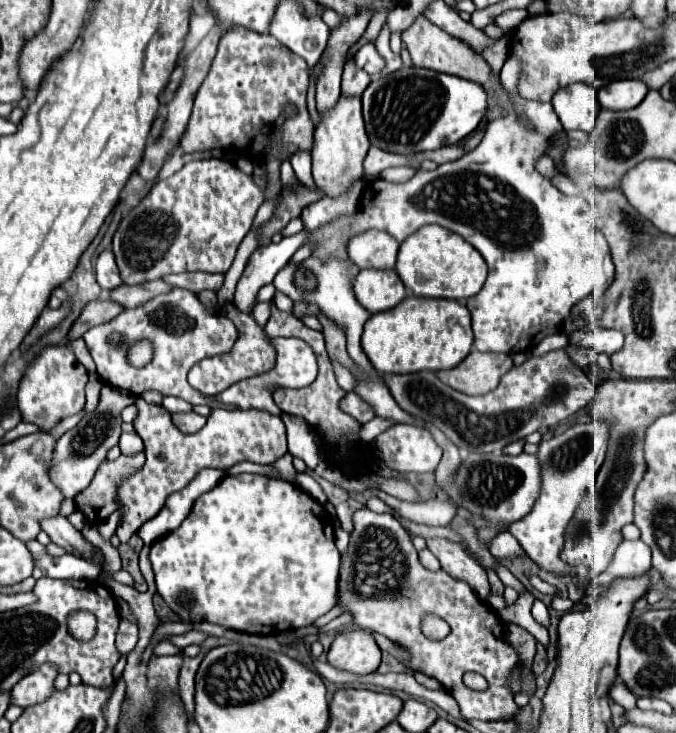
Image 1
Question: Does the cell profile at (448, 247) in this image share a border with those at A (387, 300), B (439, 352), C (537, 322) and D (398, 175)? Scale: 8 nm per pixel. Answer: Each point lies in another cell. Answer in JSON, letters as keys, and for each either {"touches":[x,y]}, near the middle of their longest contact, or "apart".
{"A":{"touches":[401,280]},"B":{"touches":[437,297]},"C":{"touches":[464,240]},"D":"apart"}

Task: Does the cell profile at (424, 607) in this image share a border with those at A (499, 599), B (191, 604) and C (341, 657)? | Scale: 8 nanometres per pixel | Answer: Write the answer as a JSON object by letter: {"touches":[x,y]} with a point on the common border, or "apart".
{"A":{"touches":[491,606]},"B":{"touches":[338,579]},"C":{"touches":[361,628]}}

